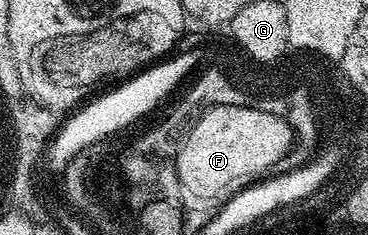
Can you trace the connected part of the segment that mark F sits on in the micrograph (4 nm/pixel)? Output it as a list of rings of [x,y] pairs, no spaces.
[[[216,106],[213,109],[208,109],[200,114],[196,124],[179,146],[181,149],[174,157],[179,192],[215,200],[222,205],[219,200],[221,196],[226,195],[228,198],[232,198],[253,179],[267,174],[271,165],[291,152],[293,146],[293,131],[288,123],[278,115],[270,115],[266,111],[245,109],[238,106]]]

